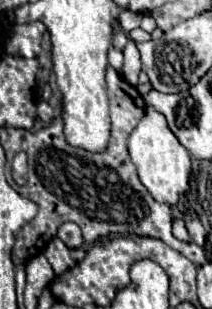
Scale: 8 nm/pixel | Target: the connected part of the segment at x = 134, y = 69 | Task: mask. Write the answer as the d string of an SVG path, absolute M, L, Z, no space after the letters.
M129 39L129 43L125 45L123 55L125 55L123 77L125 77L133 87L137 87L137 77L139 77L139 71L141 71L141 55L139 55L137 43L135 43L133 39Z

